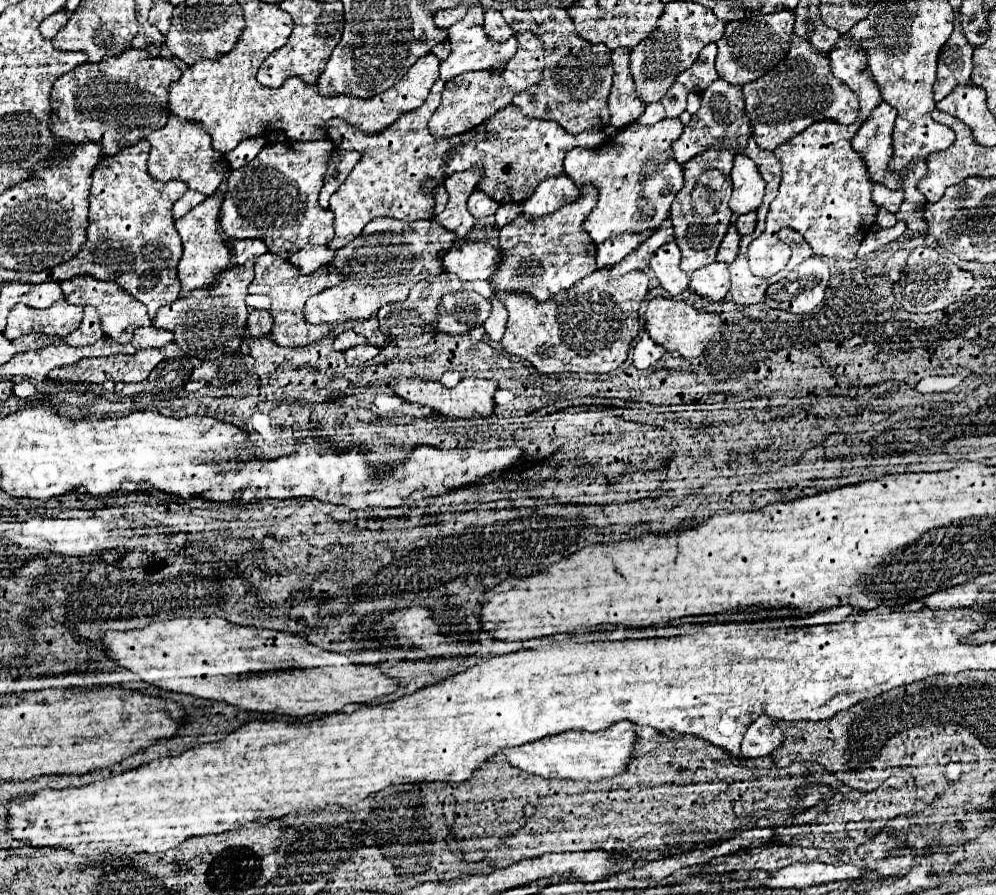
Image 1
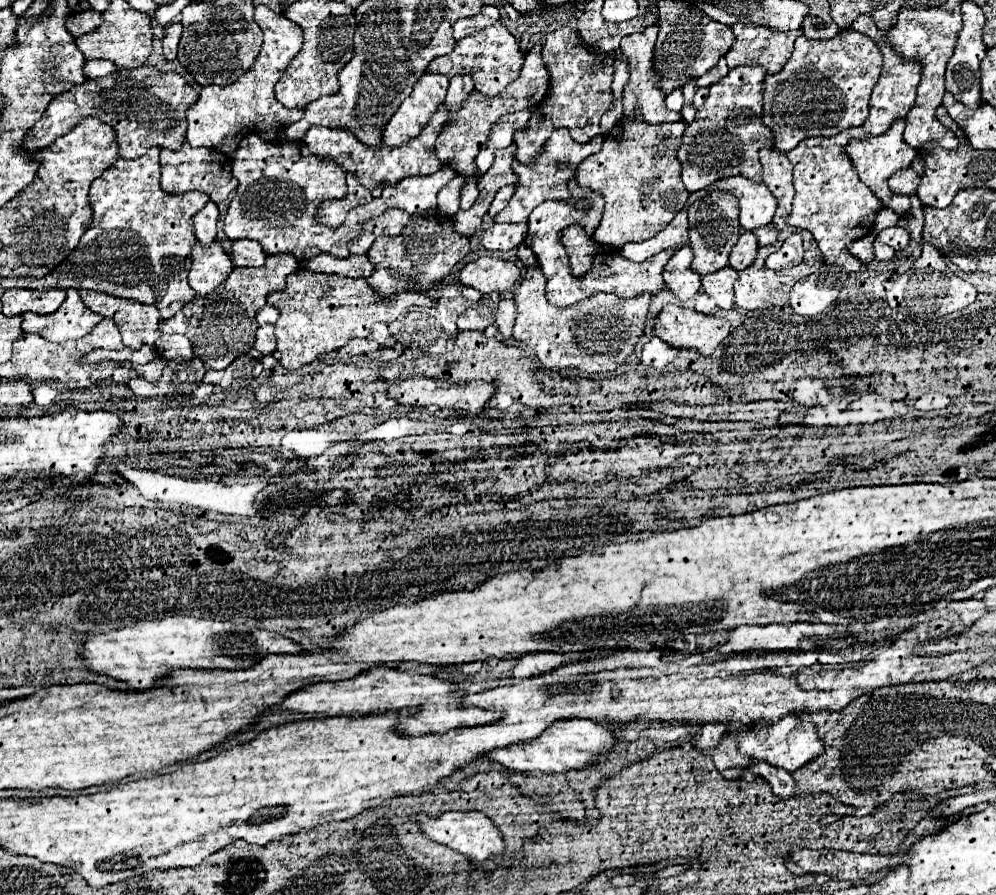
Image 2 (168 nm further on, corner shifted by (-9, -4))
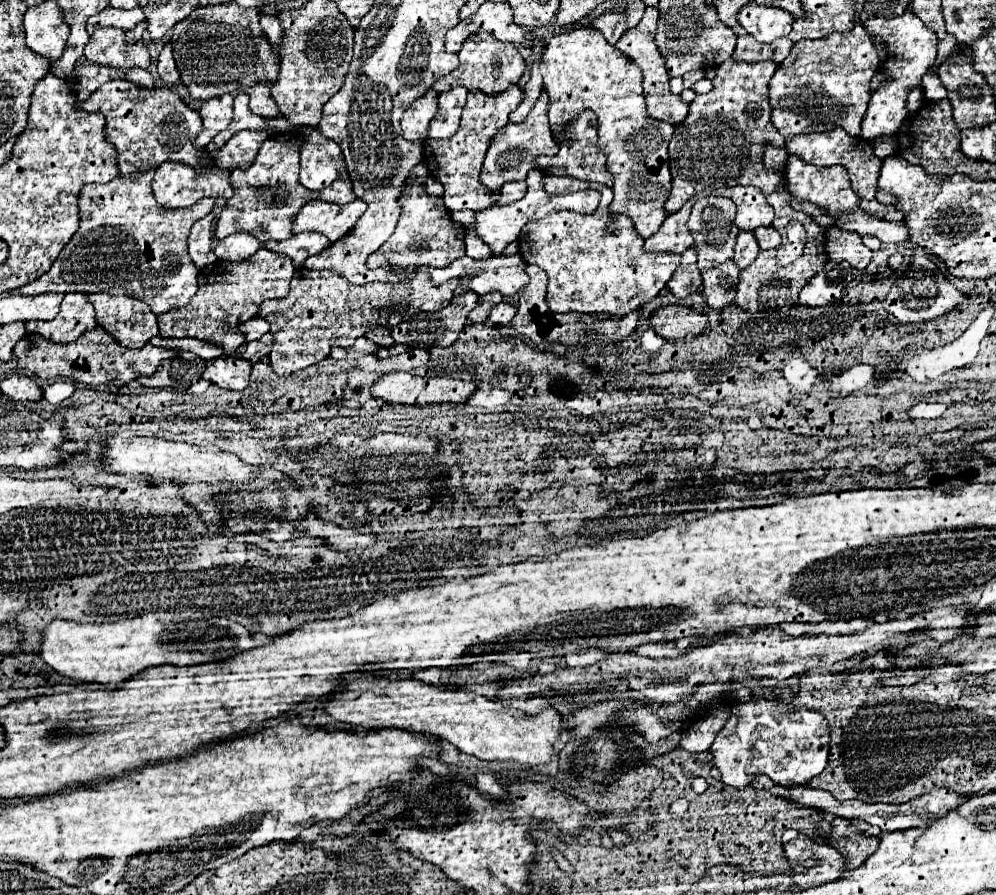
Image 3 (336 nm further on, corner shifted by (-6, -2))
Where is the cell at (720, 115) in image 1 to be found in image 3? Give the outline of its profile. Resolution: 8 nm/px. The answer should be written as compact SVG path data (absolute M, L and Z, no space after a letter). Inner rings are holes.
M725 60L713 78L713 90L697 94L689 106L687 118L675 126L669 142L669 170L671 170L671 196L665 202L665 212L677 212L691 196L703 190L717 190L727 186L755 186L765 196L773 194L783 182L783 170L767 170L763 166L763 150L767 144L777 148L785 146L771 124L769 108L769 82L777 64L763 60L757 64Z

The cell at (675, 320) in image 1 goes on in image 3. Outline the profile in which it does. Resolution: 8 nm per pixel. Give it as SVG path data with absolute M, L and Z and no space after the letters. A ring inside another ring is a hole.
M663 306L651 314L653 330L665 340L679 340L703 334L707 328L707 316L697 314L685 306Z

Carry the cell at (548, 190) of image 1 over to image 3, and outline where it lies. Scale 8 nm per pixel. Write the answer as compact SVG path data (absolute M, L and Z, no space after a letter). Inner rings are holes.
M543 176L543 188L549 194L567 194L575 190L595 188L601 194L595 214L555 212L547 218L529 222L519 236L519 254L527 264L543 268L549 276L547 306L551 312L583 312L583 314L611 314L625 316L639 306L651 302L671 280L681 256L675 252L645 252L643 238L631 230L631 220L623 214L613 216L609 204L613 200L611 188L575 178ZM613 222L613 232L609 224ZM527 236L527 240L525 240Z

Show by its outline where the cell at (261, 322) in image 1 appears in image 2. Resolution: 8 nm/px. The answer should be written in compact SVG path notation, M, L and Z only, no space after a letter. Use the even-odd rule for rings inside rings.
M264 324L256 332L256 342L254 348L262 354L272 354L276 350L276 334L274 334L274 324Z

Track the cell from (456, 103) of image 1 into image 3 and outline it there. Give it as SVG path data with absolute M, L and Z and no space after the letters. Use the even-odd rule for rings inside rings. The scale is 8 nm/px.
M511 86L497 96L487 96L477 92L469 92L467 104L461 114L461 126L455 136L447 140L425 140L423 142L423 162L429 168L429 174L443 184L443 204L447 210L485 210L493 206L499 198L495 192L487 190L479 182L479 172L483 166L483 158L495 134L509 122L509 114L521 104L523 90L519 86Z

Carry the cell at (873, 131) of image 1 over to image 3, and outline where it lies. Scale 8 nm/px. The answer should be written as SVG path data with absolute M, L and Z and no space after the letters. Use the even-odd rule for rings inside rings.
M835 128L835 130L829 130L829 132L823 132L823 134L807 134L807 136L795 136L791 138L789 142L785 142L785 148L789 154L795 154L799 158L803 158L805 162L809 164L815 164L815 166L821 166L821 168L827 168L827 166L843 166L849 174L849 180L851 180L851 186L853 190L859 194L861 202L859 202L859 208L863 212L867 212L869 216L875 216L875 218L881 218L881 220L889 220L889 222L903 222L903 214L895 208L895 206L883 206L875 200L875 190L877 190L877 180L879 180L879 170L881 170L881 160L875 158L873 154L873 148L869 142L865 142L863 138L859 136L849 136L843 128Z

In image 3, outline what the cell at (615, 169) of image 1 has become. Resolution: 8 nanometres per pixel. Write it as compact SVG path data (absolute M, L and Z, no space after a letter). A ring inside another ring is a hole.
M573 28L549 40L543 52L541 74L543 74L543 86L547 88L547 94L549 94L549 118L569 118L569 116L575 118L575 112L583 112L583 110L593 110L597 114L599 148L605 152L607 170L614 178L612 191L615 198L611 202L611 212L627 214L643 238L653 236L663 224L663 220L667 218L665 208L663 208L671 192L667 144L673 136L673 126L667 122L655 120L647 114L645 98L641 90L639 66L635 66L635 62L631 62L623 52L613 48L609 42L605 42L599 30Z

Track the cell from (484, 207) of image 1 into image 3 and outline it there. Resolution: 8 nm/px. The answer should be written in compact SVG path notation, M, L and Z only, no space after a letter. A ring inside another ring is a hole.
M507 182L507 184L503 184L503 188L499 192L499 202L497 204L517 202L519 198L523 198L525 192L527 192L527 184L525 182Z

